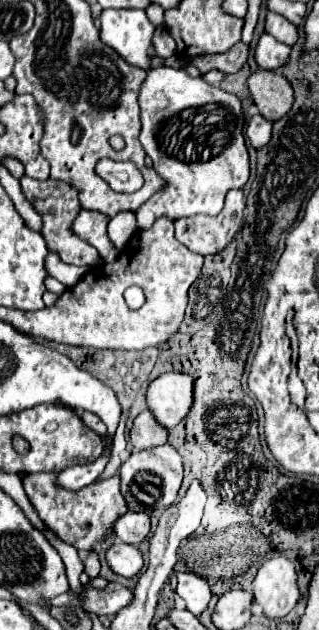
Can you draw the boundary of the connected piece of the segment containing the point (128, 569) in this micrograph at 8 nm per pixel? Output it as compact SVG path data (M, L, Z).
M115 542L107 554L107 564L109 568L119 574L119 576L125 576L125 578L131 578L135 576L141 568L143 568L143 558L141 558L141 552L137 546L129 546L125 542Z

